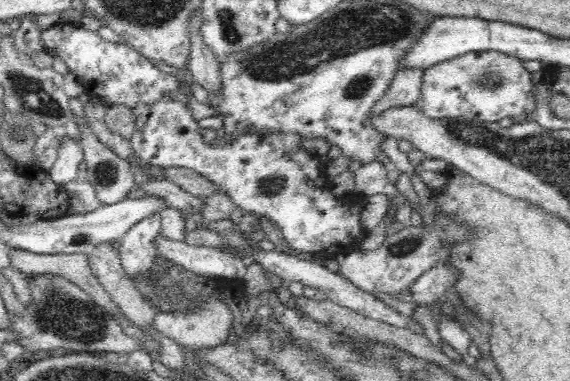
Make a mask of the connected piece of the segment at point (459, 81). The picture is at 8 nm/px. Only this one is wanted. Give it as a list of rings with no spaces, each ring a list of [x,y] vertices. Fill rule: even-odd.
[[[500,50],[467,52],[423,71],[421,96],[414,106],[432,120],[463,117],[493,123],[501,118],[511,118],[516,124],[533,122],[540,96],[531,74],[522,60]]]

